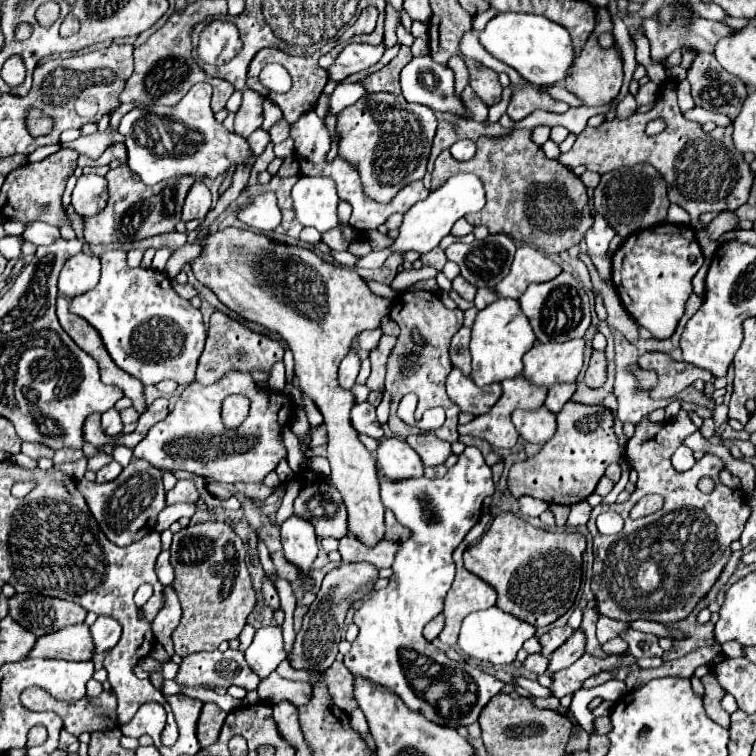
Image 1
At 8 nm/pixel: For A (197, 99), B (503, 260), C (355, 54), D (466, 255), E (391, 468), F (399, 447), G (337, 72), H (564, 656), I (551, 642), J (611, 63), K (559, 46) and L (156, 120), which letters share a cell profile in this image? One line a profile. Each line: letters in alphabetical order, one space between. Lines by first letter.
A L
B D
C G
E F
H
I
J
K

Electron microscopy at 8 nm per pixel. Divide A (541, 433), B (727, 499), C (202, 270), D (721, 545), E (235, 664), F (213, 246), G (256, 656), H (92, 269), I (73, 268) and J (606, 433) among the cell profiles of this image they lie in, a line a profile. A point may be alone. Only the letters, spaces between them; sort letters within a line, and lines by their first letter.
A
B D
C F
E
G
H I
J

